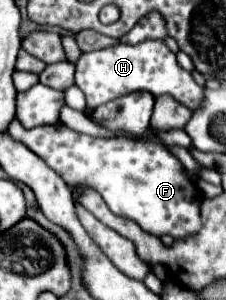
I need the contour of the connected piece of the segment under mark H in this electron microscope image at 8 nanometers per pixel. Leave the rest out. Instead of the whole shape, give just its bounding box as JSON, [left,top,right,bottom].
[75,41,203,109]

